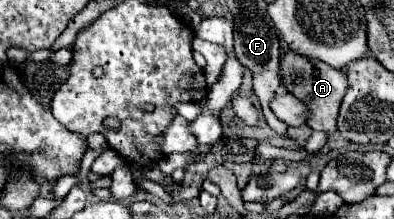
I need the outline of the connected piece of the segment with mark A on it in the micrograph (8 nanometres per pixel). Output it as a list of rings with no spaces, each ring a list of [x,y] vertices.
[[[289,48],[281,56],[279,76],[281,76],[281,86],[285,86],[289,94],[299,96],[299,100],[309,108],[307,126],[311,130],[323,130],[323,132],[333,134],[337,130],[337,126],[335,126],[337,112],[339,112],[341,100],[343,100],[343,96],[347,92],[347,74],[343,70],[339,70],[339,68],[325,66],[325,62],[321,62],[321,60],[303,58],[299,52],[293,52]]]

